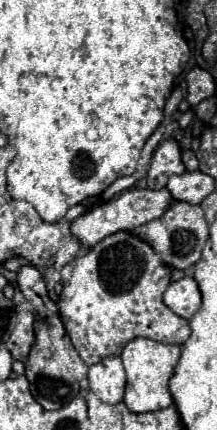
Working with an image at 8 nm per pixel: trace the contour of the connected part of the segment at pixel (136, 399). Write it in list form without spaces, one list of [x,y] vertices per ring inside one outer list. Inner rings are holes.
[[[141,336],[133,338],[125,346],[125,350],[121,354],[125,372],[127,372],[127,390],[125,390],[123,402],[127,404],[129,410],[145,412],[145,410],[159,410],[159,408],[165,408],[171,404],[167,382],[169,382],[169,376],[173,372],[177,358],[179,358],[179,352],[181,352],[181,348],[177,344],[161,344],[151,338],[141,338]]]

